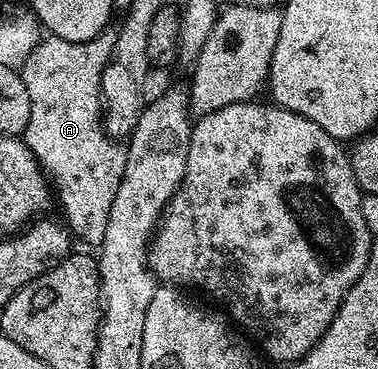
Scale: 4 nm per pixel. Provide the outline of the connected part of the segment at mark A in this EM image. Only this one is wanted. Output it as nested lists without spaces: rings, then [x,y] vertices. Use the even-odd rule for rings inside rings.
[[[103,31],[90,41],[69,41],[53,35],[46,35],[41,38],[38,46],[32,51],[30,57],[27,58],[25,64],[20,69],[24,83],[28,87],[28,99],[30,100],[30,115],[24,134],[26,146],[33,151],[34,158],[38,160],[38,164],[48,174],[49,180],[56,190],[56,201],[62,204],[63,215],[61,214],[61,216],[64,218],[71,234],[77,240],[79,237],[84,244],[94,245],[94,247],[101,246],[104,239],[104,231],[108,231],[108,211],[112,211],[112,199],[116,199],[116,187],[120,187],[120,179],[124,175],[124,163],[126,162],[125,148],[106,132],[102,119],[102,110],[104,108],[102,104],[102,72],[106,64],[109,63],[110,56],[114,53],[114,39],[115,34],[110,31]]]

